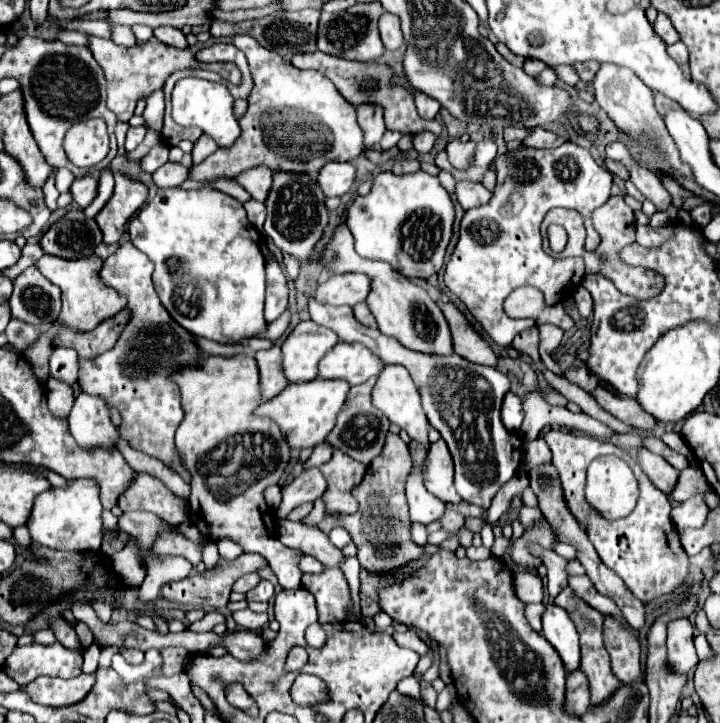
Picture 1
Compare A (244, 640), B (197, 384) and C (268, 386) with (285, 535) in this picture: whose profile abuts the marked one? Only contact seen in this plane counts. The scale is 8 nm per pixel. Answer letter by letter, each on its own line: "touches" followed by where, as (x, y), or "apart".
A: apart
B: touches (284, 543)
C: apart

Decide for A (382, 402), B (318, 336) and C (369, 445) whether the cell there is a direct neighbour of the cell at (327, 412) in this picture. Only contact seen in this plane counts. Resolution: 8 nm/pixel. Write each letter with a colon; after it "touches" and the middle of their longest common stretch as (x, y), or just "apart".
A: apart
B: touches (303, 381)
C: touches (337, 413)

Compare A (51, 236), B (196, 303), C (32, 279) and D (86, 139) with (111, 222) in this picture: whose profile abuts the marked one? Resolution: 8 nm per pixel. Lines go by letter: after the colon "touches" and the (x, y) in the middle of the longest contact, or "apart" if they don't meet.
A: touches (100, 229)
B: touches (134, 214)
C: apart
D: apart

